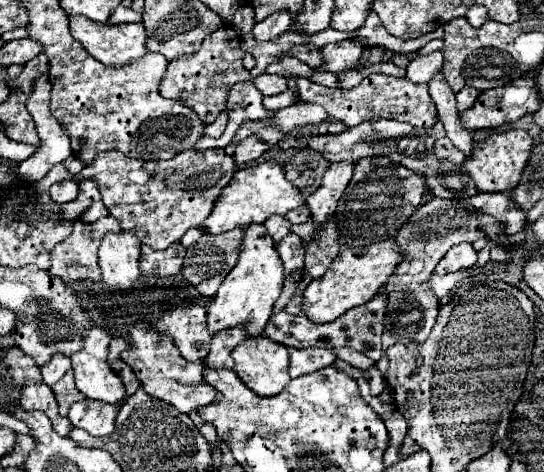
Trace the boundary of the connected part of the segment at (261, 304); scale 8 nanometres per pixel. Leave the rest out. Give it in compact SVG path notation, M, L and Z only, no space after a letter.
M253 224L245 228L245 240L241 248L241 256L237 266L231 270L231 274L223 280L219 286L219 292L215 294L213 302L207 308L207 328L211 334L217 334L227 328L243 326L249 336L261 336L265 330L265 324L271 316L273 304L279 298L283 290L283 264L279 260L279 254L273 246L271 236L267 236L267 230L263 224Z

